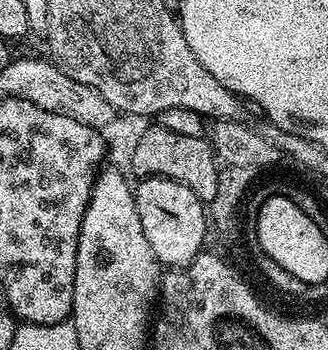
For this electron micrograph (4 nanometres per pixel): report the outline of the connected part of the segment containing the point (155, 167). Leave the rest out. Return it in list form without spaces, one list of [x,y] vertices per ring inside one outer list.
[[[153,123],[153,126],[134,143],[129,165],[138,173],[138,178],[166,177],[183,183],[191,191],[201,193],[203,197],[212,197],[219,182],[219,158],[212,144],[204,136],[179,135],[179,131],[171,131],[160,123]]]

